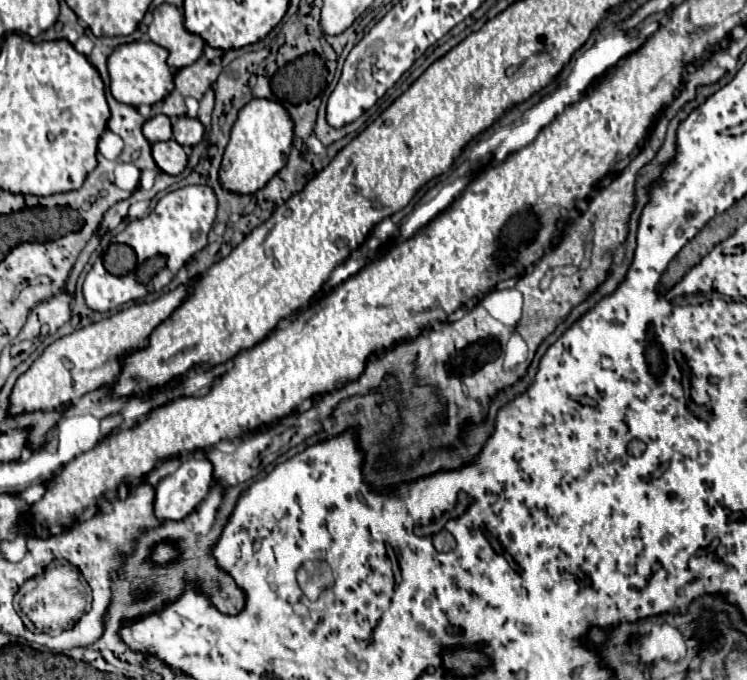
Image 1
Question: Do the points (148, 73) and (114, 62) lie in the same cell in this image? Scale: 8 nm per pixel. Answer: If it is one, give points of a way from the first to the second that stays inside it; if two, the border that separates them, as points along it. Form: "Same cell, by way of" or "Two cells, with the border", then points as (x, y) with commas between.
Same cell, by way of (131, 67)

